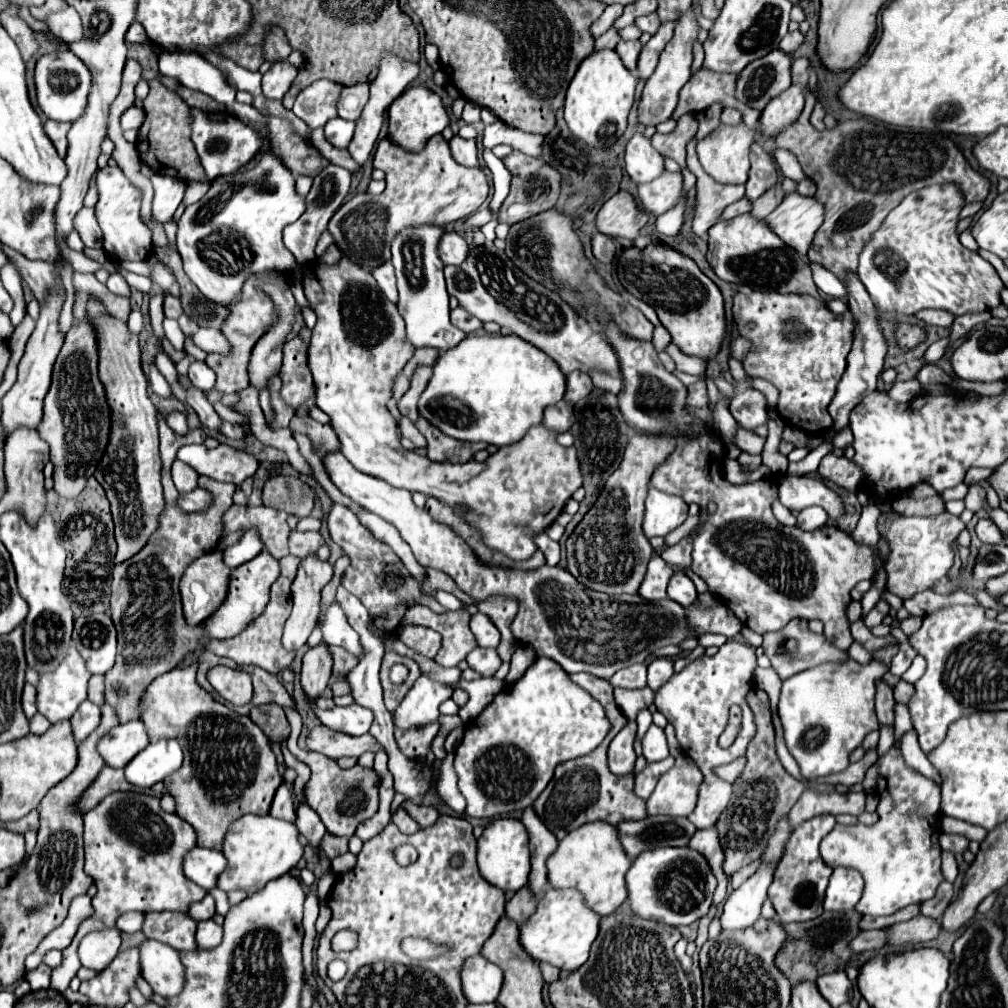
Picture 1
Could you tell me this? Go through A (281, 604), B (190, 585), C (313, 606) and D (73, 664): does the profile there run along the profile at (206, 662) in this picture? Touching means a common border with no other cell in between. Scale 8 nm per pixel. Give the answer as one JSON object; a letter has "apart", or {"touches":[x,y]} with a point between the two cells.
{"A":{"touches":[222,656]},"B":"apart","C":"apart","D":"apart"}

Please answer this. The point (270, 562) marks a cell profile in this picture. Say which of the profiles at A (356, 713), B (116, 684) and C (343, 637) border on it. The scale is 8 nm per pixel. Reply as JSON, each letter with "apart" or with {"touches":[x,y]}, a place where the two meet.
{"A":"apart","B":{"touches":[205,630]},"C":"apart"}

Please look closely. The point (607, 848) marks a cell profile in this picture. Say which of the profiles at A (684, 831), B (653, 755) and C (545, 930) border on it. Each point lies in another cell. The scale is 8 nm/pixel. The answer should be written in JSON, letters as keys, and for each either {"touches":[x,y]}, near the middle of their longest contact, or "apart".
{"A":{"touches":[621,843]},"B":"apart","C":{"touches":[581,897]}}

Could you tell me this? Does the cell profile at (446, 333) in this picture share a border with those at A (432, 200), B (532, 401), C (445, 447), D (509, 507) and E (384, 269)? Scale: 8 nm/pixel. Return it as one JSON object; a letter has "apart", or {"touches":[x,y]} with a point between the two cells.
{"A":{"touches":[410,226]},"B":{"touches":[456,345]},"C":"apart","D":{"touches":[404,326]},"E":{"touches":[396,280]}}

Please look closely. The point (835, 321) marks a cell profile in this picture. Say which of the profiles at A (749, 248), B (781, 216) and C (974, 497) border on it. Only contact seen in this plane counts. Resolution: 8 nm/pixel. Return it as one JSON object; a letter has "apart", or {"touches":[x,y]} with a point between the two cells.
{"A":{"touches":[790,293]},"B":"apart","C":"apart"}

